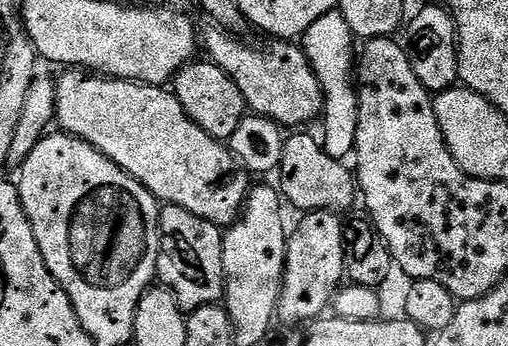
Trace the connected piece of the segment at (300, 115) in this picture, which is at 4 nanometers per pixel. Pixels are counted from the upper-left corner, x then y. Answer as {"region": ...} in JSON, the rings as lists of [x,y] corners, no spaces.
{"region":[[[210,28],[204,34],[204,50],[207,50],[209,61],[213,62],[230,77],[240,88],[240,96],[244,96],[247,107],[255,114],[263,114],[265,118],[271,118],[283,128],[302,128],[305,122],[310,122],[323,113],[322,109],[322,88],[320,80],[316,78],[316,72],[310,67],[310,61],[301,45],[290,40],[270,40],[267,41],[266,50],[261,50],[258,46],[249,46],[237,34],[231,34],[228,30],[221,28]]]}

